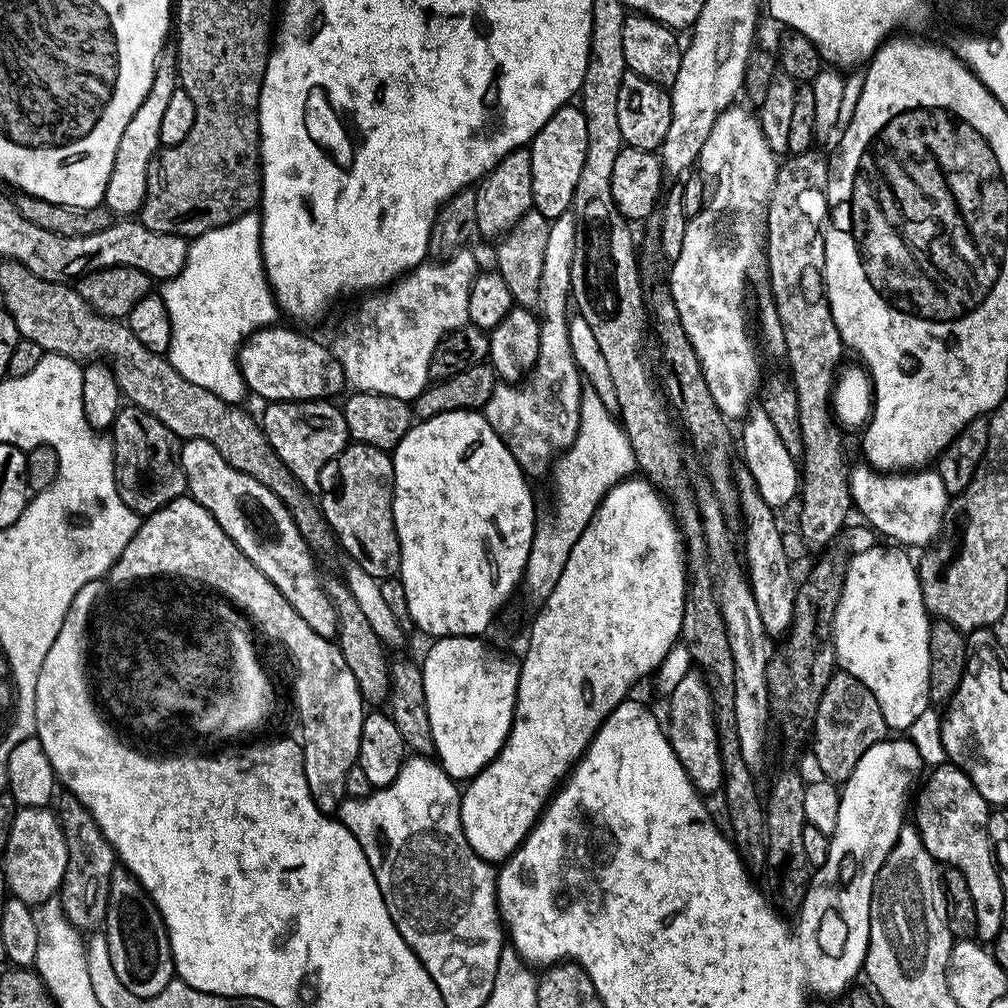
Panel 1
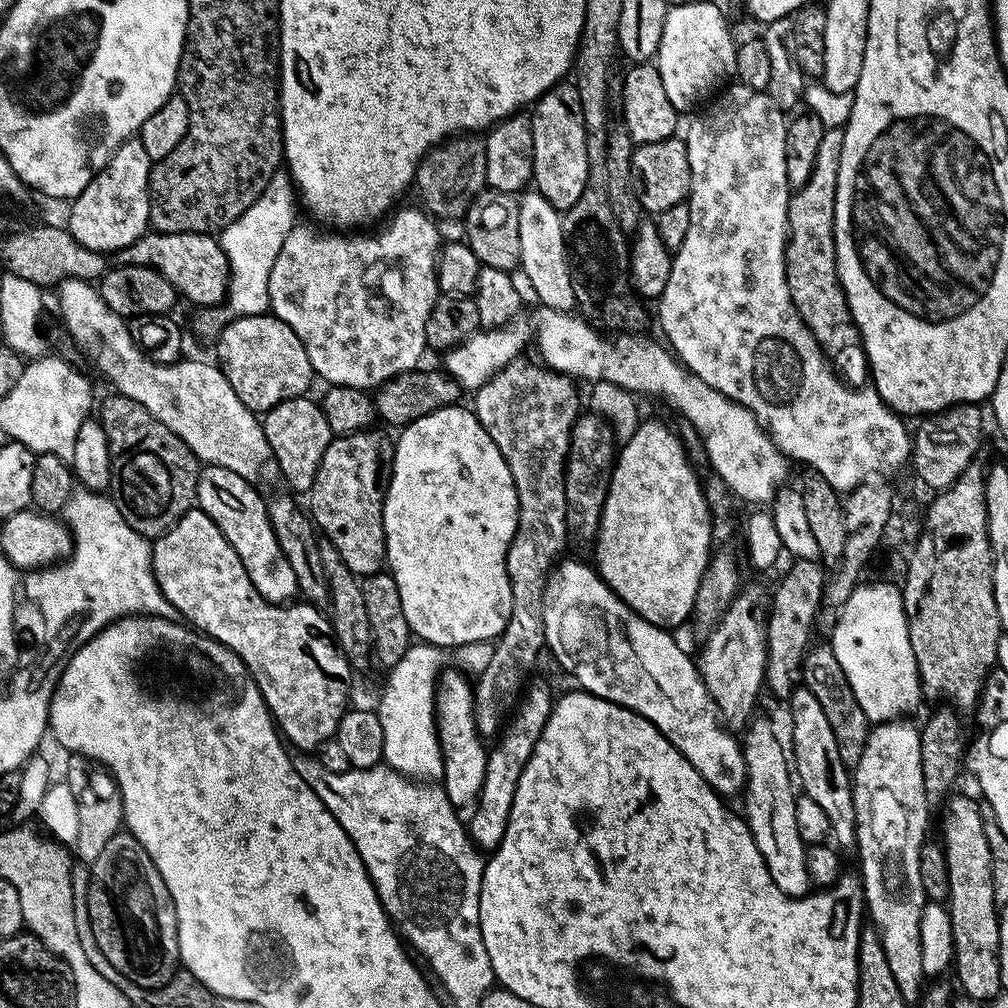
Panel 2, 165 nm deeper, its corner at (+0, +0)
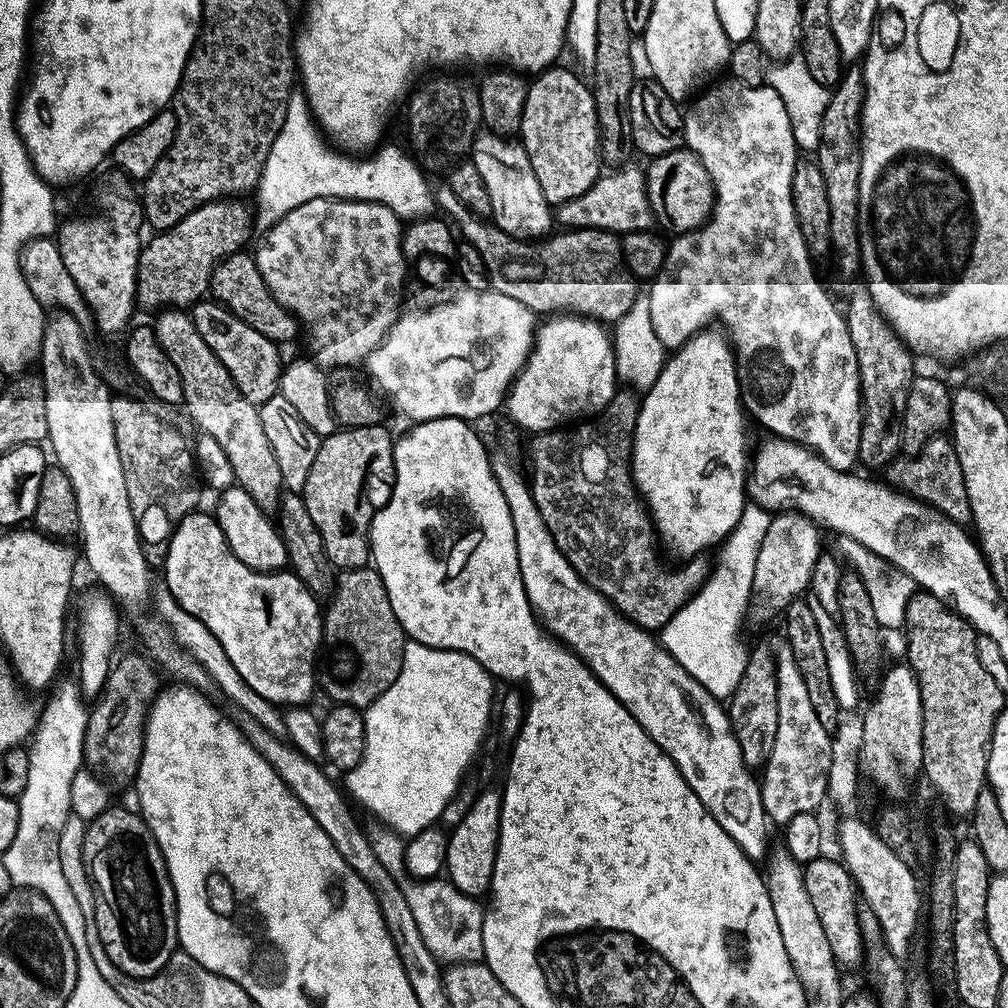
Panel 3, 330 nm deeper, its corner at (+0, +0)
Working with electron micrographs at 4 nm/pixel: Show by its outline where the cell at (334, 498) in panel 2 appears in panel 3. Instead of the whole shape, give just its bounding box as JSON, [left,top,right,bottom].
[302,423,396,570]

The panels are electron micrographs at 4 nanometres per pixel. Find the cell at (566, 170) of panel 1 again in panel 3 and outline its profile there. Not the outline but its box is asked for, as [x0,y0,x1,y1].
[518,67,602,206]

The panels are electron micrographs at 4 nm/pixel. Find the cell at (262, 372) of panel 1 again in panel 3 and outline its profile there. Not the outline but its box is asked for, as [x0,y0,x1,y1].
[190,298,281,405]

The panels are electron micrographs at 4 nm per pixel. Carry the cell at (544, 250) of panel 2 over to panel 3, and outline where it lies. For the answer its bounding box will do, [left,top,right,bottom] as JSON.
[470,130,553,238]

